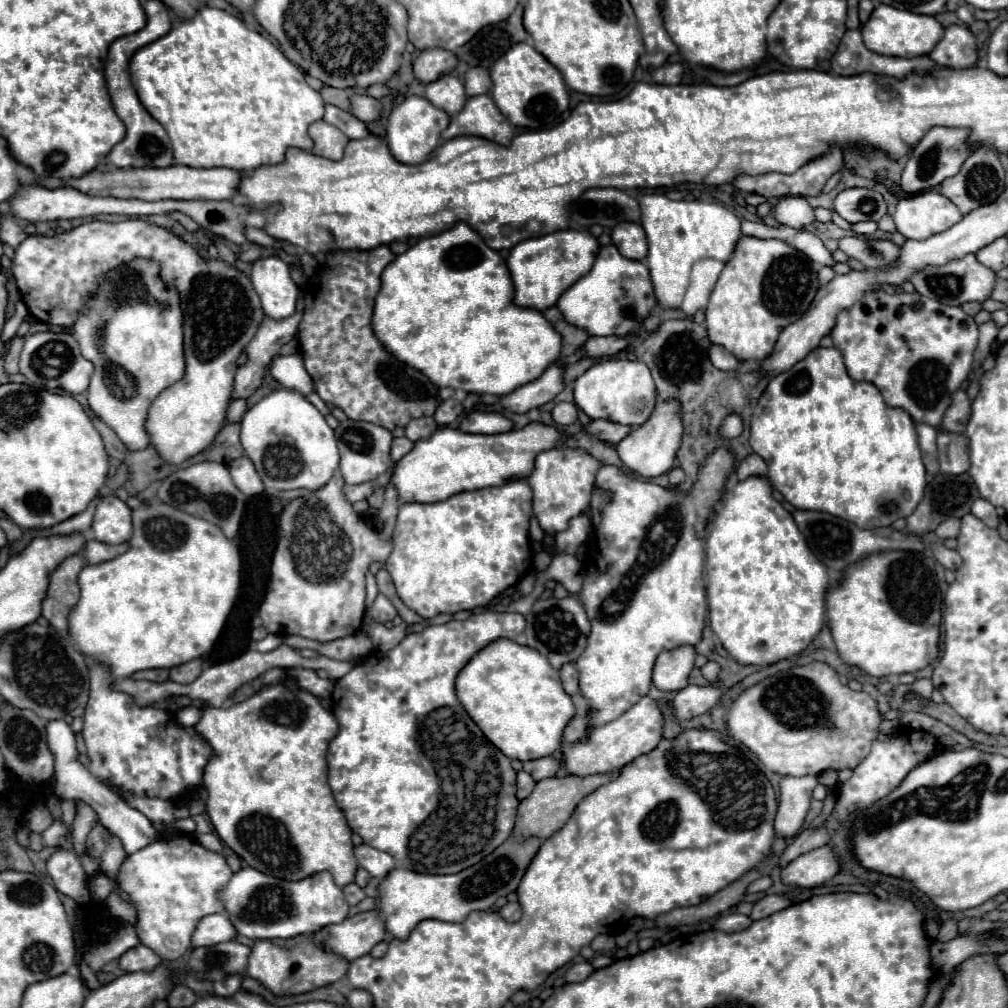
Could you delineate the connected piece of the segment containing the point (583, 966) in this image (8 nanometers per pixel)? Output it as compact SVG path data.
M589 962L573 964L573 966L565 972L565 982L583 982L591 972L593 972L593 966L591 966Z

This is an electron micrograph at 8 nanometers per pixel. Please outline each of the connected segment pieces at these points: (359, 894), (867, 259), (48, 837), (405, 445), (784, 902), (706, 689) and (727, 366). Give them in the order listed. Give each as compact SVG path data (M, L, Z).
M353 882L353 884L347 884L345 888L343 888L343 894L345 894L345 898L347 898L347 902L351 904L351 906L355 906L357 902L361 902L363 898L365 898L365 892Z
M845 236L839 238L839 250L843 250L849 258L859 260L869 270L869 268L889 268L889 264L895 264L901 248L893 240Z
M53 822L53 824L41 834L43 846L61 846L67 834L69 834L69 830L67 830L67 826L65 826L63 822Z
M395 438L393 440L393 446L391 446L391 458L397 462L397 460L401 460L409 450L413 448L413 442L409 440L409 438Z
M769 894L769 896L763 896L761 900L755 902L753 906L753 912L751 912L751 920L761 920L761 918L767 918L783 908L787 908L791 904L791 900L783 894Z
M713 684L687 686L677 692L671 706L673 706L673 712L679 720L689 720L689 718L701 716L707 710L711 710L721 700L721 696L723 696L723 690Z
M715 344L709 348L709 358L711 358L713 366L719 370L737 370L741 364L731 352L727 352L725 348L715 346Z

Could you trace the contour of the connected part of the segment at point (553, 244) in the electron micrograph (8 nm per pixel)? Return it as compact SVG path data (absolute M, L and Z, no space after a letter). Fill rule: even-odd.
M557 230L519 242L507 258L507 266L515 284L515 304L537 310L555 306L559 296L591 270L597 252L599 242L587 230Z

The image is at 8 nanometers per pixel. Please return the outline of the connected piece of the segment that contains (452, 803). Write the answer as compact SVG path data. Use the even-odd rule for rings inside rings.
M483 610L483 612L473 614L473 616L469 616L467 620L461 620L461 622L451 620L451 622L441 624L441 626L427 626L419 634L411 632L395 648L391 648L389 652L371 654L365 662L355 664L349 674L345 674L341 680L335 682L335 688L333 688L333 702L335 702L333 714L335 714L337 722L339 722L339 732L329 742L329 756L327 756L327 762L329 762L329 786L333 790L337 806L343 810L351 830L355 834L359 834L365 844L391 854L399 868L409 868L409 870L421 872L421 874L457 874L457 872L481 862L485 856L489 856L499 844L503 844L511 836L517 806L519 806L519 800L515 798L515 770L511 768L511 758L507 758L491 742L487 742L485 738L479 736L477 724L469 718L469 714L465 712L465 708L459 704L459 700L455 696L455 676L473 658L473 654L477 654L483 646L487 646L489 642L493 642L497 638L515 640L523 630L525 630L525 618L521 614ZM463 730L475 730L473 732L475 734L475 740L473 740L475 746L473 746L471 754L467 754L471 764L469 764L465 776L463 776L463 744L465 744L467 738L463 736Z

